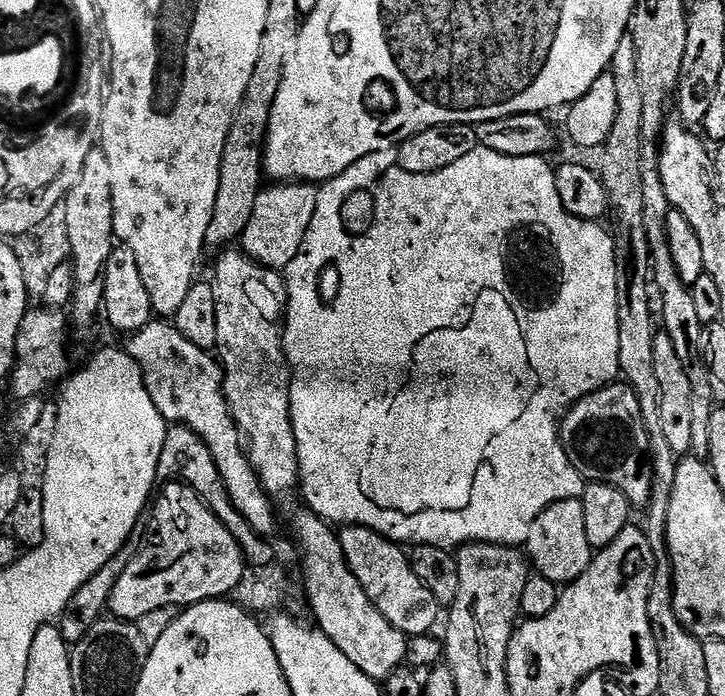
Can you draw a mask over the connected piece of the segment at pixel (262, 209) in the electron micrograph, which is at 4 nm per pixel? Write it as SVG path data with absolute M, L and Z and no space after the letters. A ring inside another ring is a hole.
M276 182L271 186L273 188L265 187L260 191L258 202L254 202L254 214L250 214L250 222L242 237L242 251L244 255L264 268L286 270L290 266L290 262L294 262L298 250L302 250L306 230L310 230L311 223L314 222L314 210L318 206L320 193L307 182Z

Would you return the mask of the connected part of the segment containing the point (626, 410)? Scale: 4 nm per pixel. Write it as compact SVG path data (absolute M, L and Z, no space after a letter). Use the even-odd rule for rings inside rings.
M613 382L579 400L560 421L560 440L585 481L609 484L626 494L633 509L644 510L652 502L652 441L636 391L626 382Z

